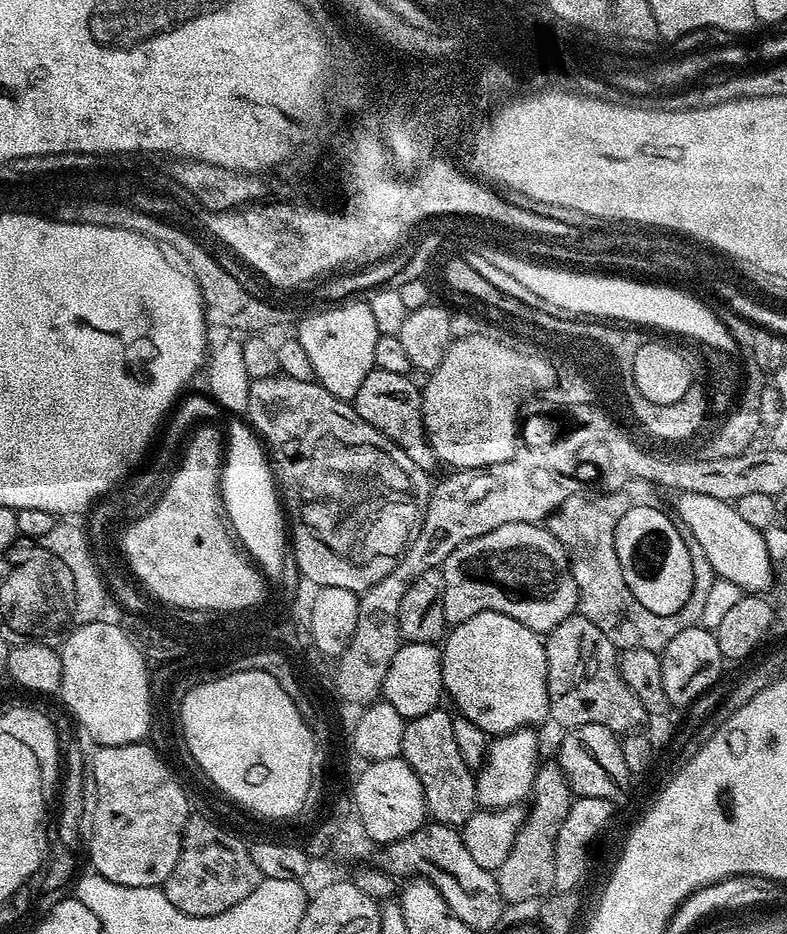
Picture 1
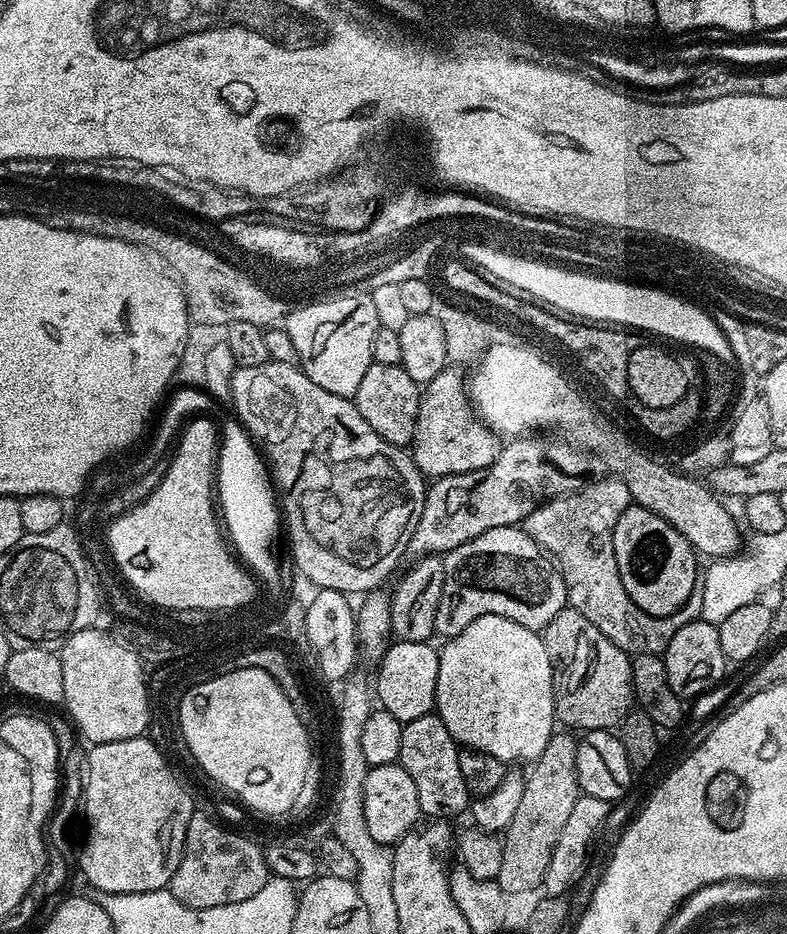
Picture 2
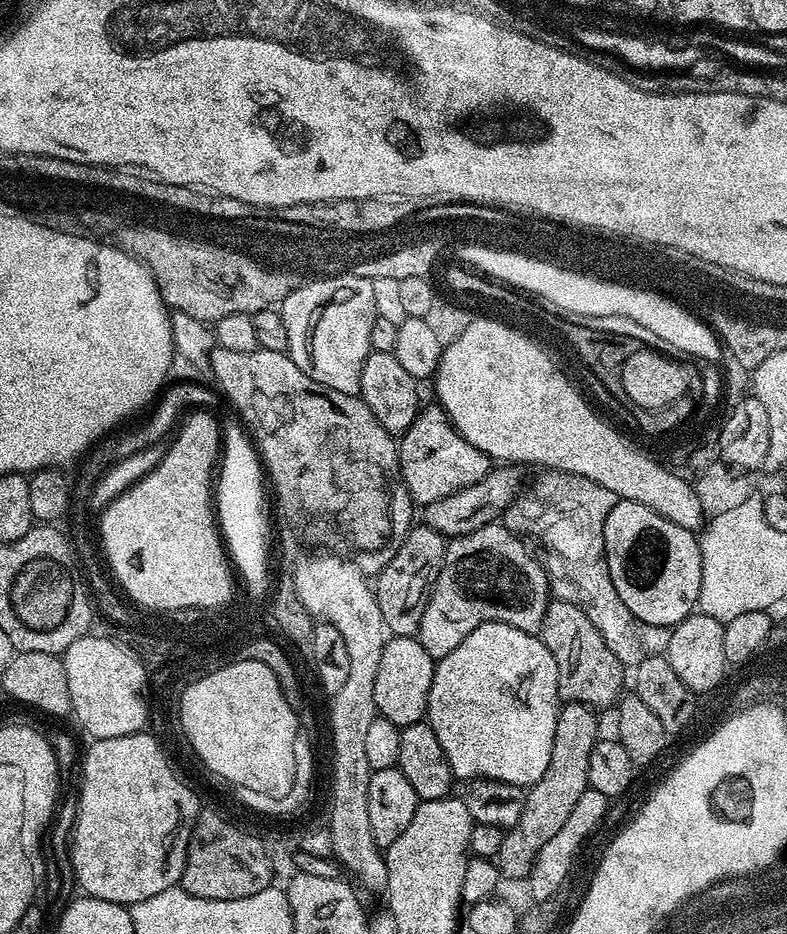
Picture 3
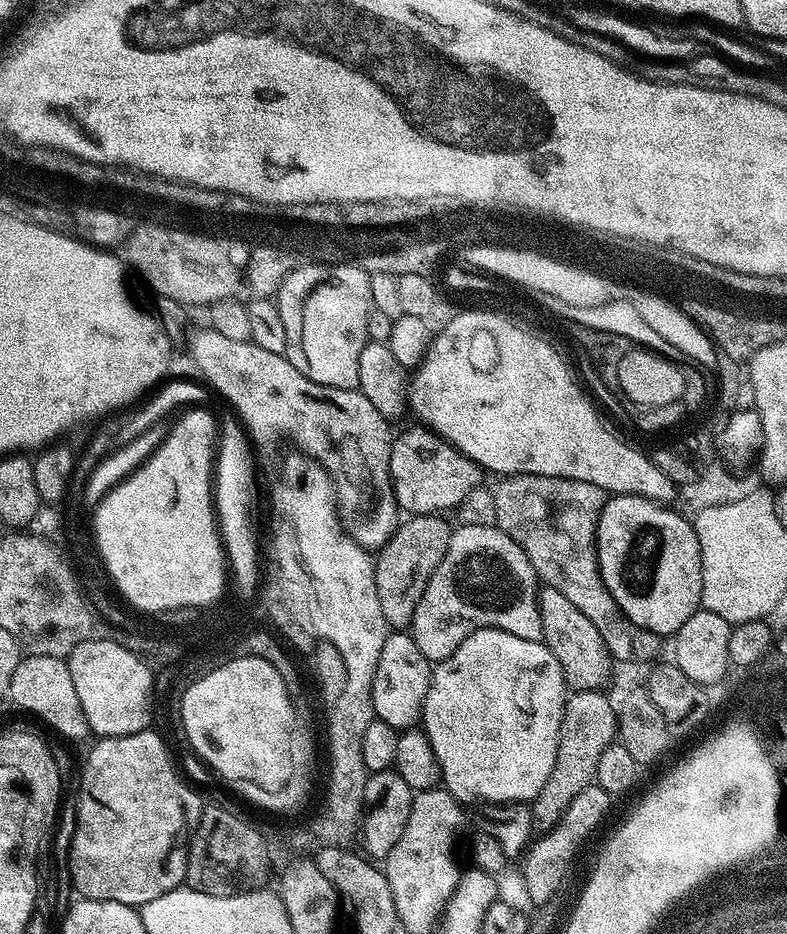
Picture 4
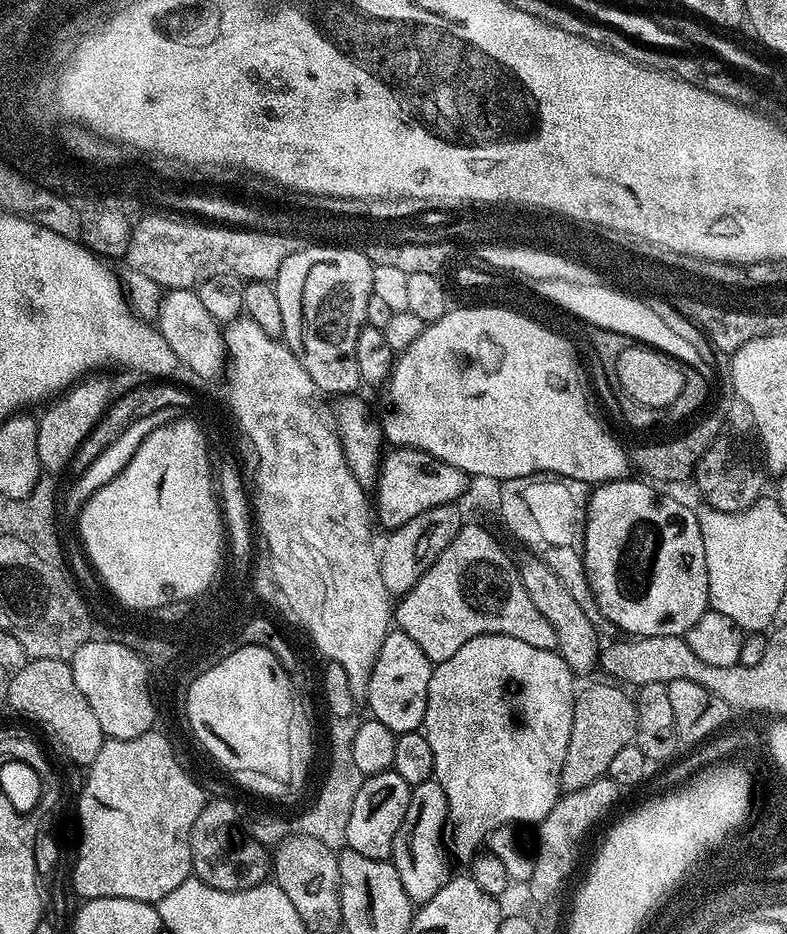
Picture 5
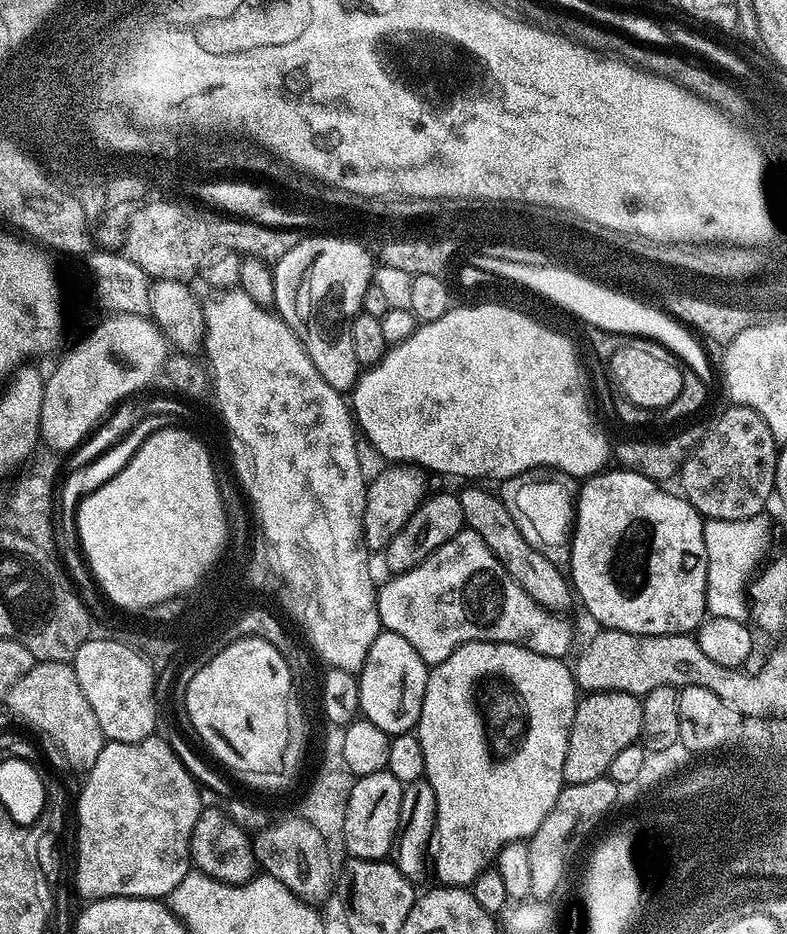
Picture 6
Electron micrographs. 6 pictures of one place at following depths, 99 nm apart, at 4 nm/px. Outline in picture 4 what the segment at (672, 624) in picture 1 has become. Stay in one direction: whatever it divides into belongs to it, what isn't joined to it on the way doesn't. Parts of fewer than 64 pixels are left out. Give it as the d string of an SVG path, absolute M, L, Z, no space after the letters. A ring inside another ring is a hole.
M520 473L517 476L497 479L497 481L496 489L492 492L492 504L496 507L495 527L501 528L508 537L522 546L523 552L535 568L537 577L547 587L561 591L590 622L594 623L614 660L642 663L655 661L658 658L656 656L660 650L662 638L630 622L602 582L600 567L597 564L595 537L598 518L608 499L608 494L593 483L563 479L561 476Z

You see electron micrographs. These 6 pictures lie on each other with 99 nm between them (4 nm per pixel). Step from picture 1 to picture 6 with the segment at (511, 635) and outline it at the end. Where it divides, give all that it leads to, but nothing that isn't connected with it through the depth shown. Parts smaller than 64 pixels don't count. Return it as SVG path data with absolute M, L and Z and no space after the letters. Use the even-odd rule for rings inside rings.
M471 640L454 650L450 658L441 664L431 665L426 694L422 698L422 714L414 729L418 742L422 742L422 754L426 757L424 774L434 790L436 799L436 831L432 834L430 845L430 868L436 871L436 876L441 885L463 888L470 886L474 881L489 871L497 863L500 851L510 843L527 841L529 837L541 826L543 819L550 814L560 791L566 783L564 767L566 766L566 752L572 734L572 723L578 703L578 685L571 667L564 665L561 658L550 658L546 654L538 654L534 650L526 650L517 644L499 644L485 640Z

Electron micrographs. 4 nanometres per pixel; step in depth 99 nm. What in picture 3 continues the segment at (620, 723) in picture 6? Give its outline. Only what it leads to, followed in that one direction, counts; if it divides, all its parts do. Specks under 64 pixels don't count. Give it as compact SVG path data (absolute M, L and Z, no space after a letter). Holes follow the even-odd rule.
M565 703L558 714L558 726L554 730L554 750L550 750L550 766L536 784L527 789L522 816L516 825L504 833L500 847L498 867L503 879L522 879L530 874L538 850L562 830L566 818L574 811L578 798L588 787L590 754L598 739L596 733L597 713L584 704Z

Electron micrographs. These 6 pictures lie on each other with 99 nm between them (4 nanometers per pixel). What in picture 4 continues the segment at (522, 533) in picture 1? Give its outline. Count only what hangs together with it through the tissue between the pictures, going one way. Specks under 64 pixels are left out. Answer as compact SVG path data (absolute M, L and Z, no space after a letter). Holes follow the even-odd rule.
M464 524L453 527L450 546L446 546L444 560L438 562L438 570L426 582L426 590L412 615L410 634L430 662L439 662L450 658L458 646L470 634L483 628L506 630L518 638L543 641L542 614L536 604L538 595L538 577L534 566L523 552L522 546L508 537L501 528L488 524Z

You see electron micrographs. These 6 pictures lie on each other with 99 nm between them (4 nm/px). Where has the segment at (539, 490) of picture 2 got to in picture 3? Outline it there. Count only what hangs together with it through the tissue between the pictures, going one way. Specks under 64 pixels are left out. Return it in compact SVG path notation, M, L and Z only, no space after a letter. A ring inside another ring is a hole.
M516 466L493 467L492 471L486 474L486 478L482 478L482 482L458 490L446 498L438 498L438 502L423 505L423 523L427 527L433 528L435 532L441 532L446 538L455 538L499 521L505 510L511 506L512 500L521 491L520 472L521 469Z

